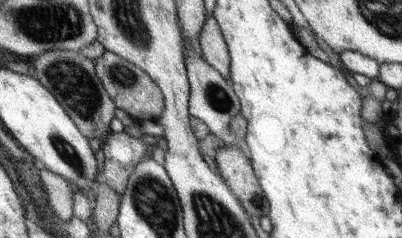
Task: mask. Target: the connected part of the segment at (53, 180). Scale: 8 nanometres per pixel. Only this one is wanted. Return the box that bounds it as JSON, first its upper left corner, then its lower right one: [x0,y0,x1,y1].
[40,169,77,222]

